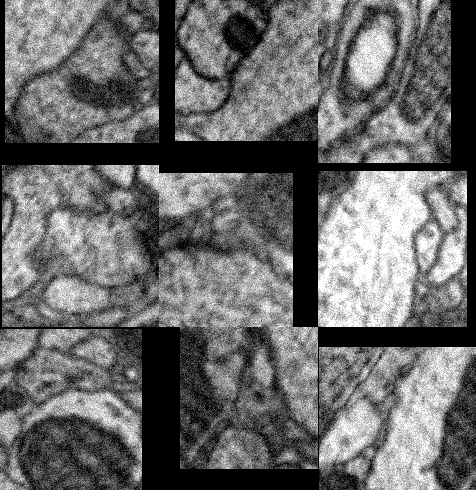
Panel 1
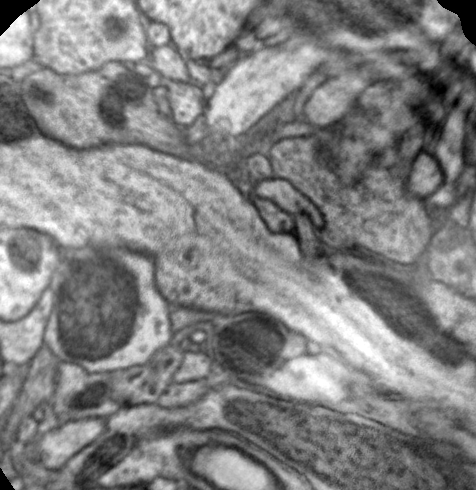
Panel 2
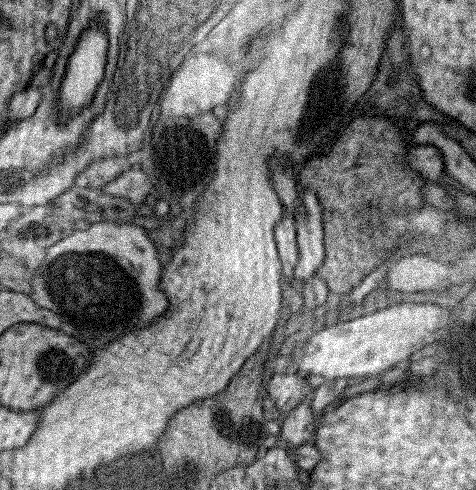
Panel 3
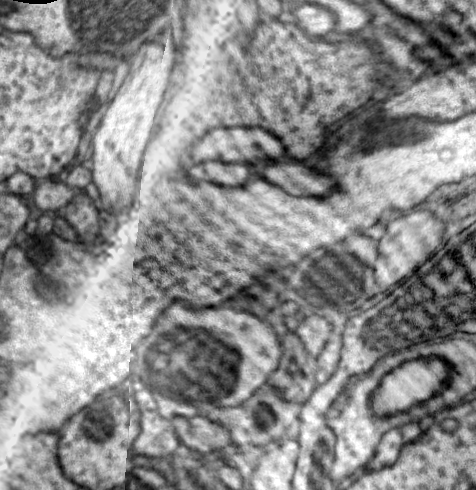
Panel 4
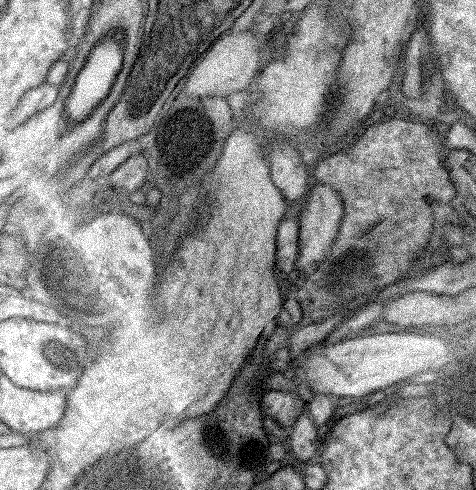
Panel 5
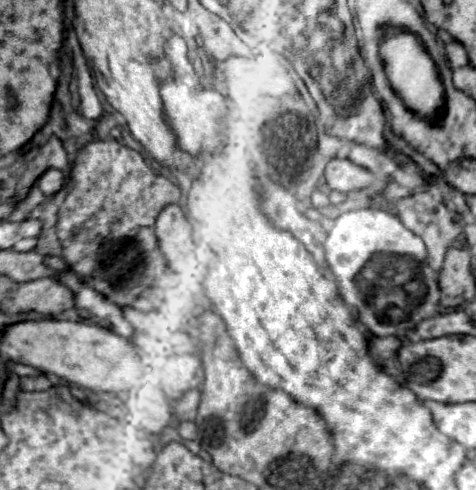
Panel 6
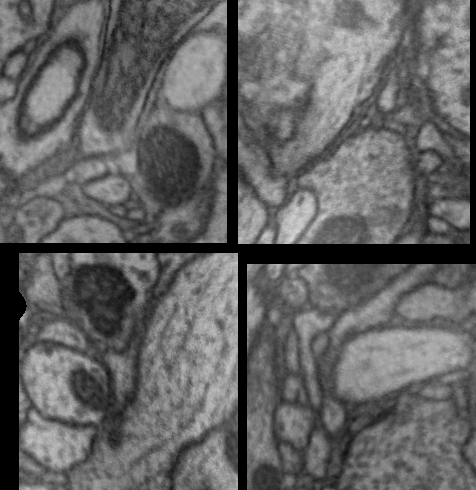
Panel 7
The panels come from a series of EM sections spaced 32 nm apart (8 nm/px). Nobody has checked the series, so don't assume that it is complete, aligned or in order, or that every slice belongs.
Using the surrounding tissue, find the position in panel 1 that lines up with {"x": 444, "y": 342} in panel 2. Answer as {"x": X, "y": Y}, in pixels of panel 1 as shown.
{"x": 191, "y": 356}

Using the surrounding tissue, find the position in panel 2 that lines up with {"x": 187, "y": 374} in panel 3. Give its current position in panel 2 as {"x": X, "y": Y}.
{"x": 120, "y": 180}

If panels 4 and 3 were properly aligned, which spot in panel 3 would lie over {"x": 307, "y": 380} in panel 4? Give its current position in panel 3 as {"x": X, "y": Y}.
{"x": 78, "y": 197}

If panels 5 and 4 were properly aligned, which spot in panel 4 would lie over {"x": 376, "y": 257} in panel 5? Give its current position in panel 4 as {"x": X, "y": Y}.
{"x": 247, "y": 64}

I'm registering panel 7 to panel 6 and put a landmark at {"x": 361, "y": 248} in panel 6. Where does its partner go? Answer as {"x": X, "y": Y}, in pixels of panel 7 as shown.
{"x": 127, "y": 264}

